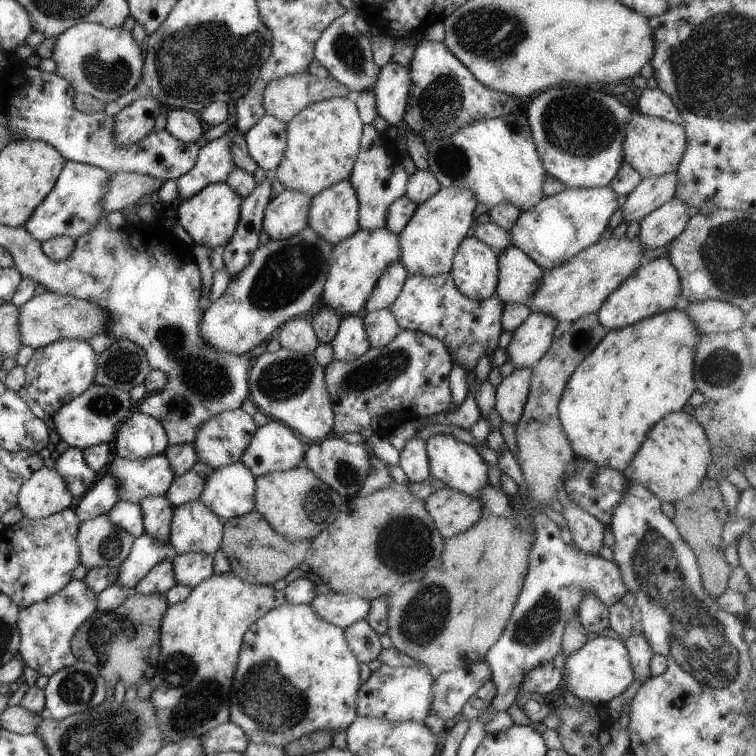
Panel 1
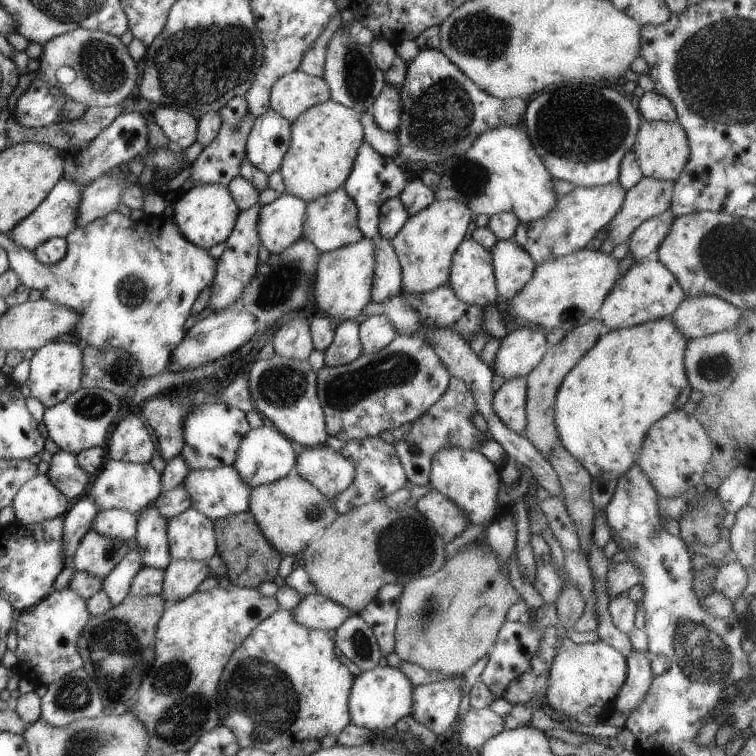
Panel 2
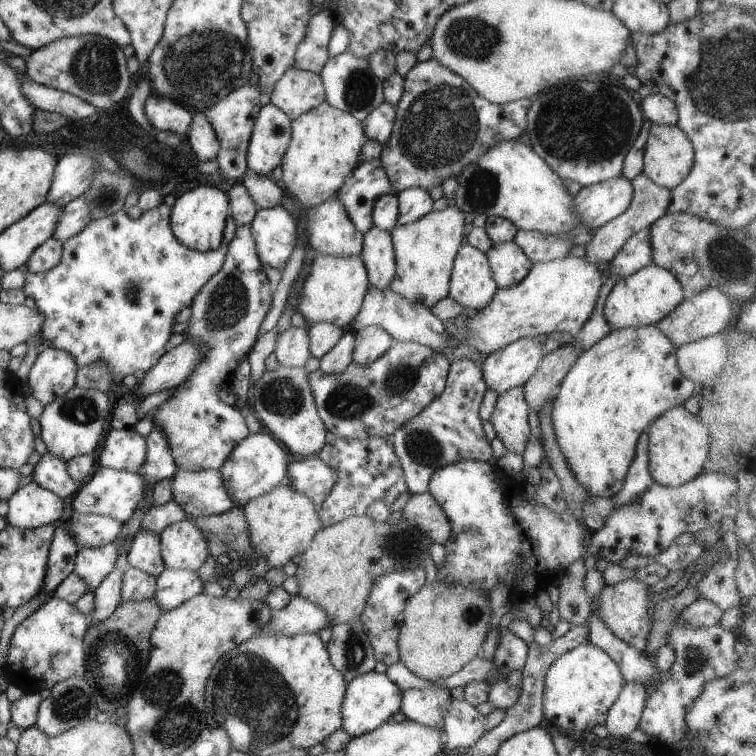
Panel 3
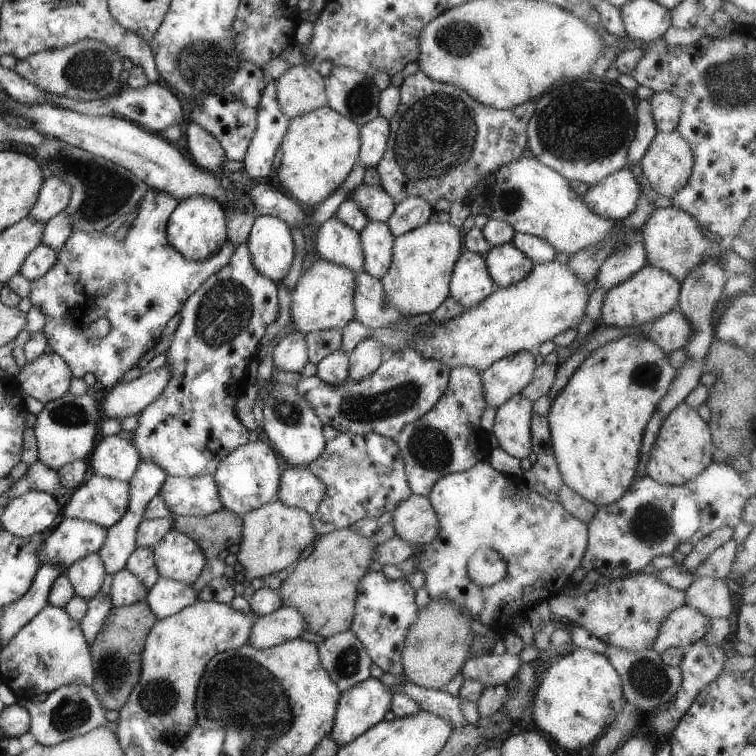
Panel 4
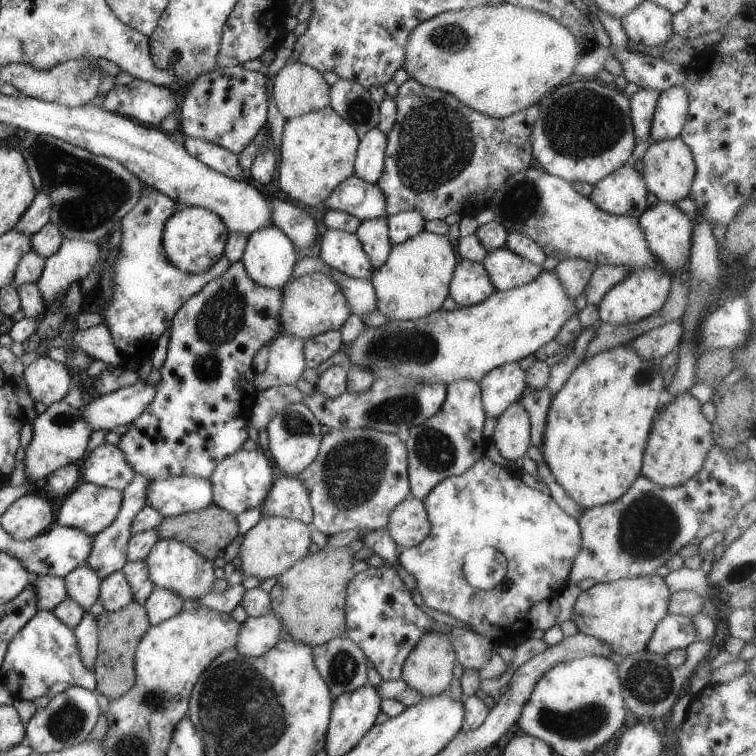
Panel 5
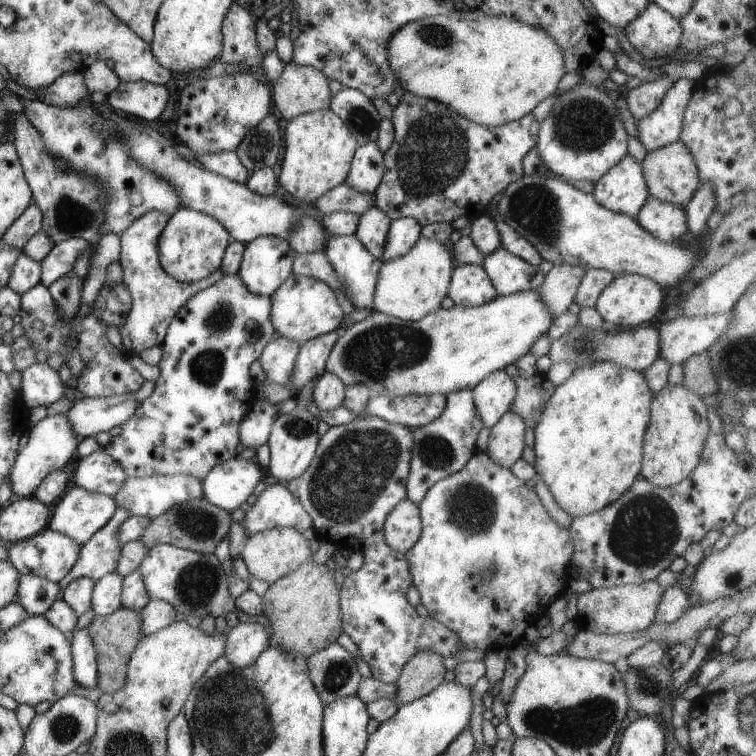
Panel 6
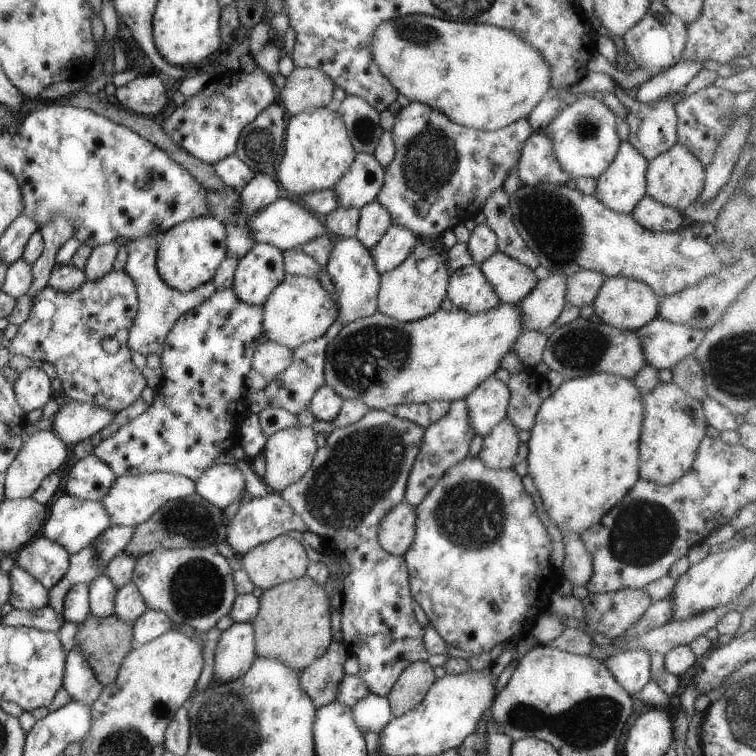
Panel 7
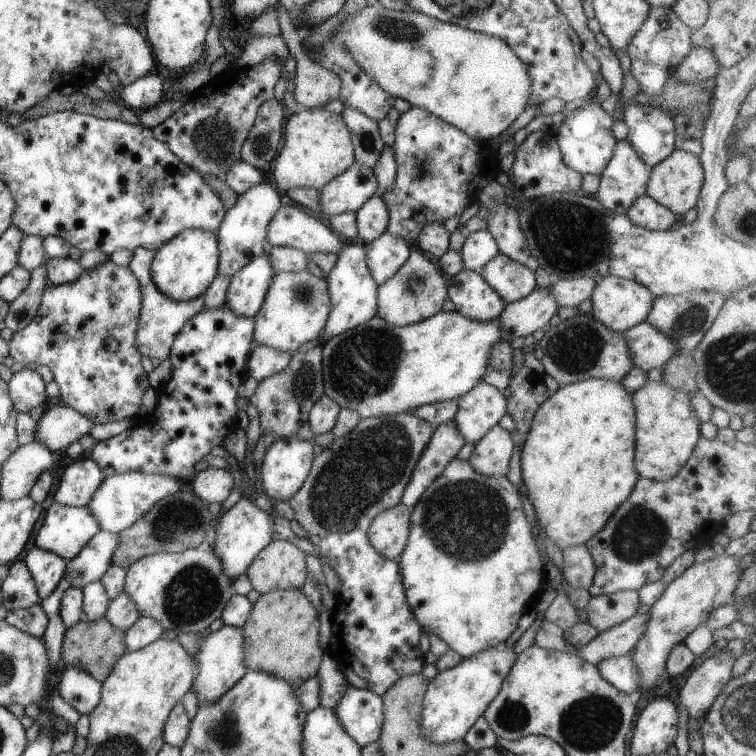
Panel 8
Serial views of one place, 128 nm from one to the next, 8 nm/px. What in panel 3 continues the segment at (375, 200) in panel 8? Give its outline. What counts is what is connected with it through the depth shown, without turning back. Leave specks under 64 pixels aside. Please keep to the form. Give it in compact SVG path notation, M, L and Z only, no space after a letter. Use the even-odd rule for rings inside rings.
M372 225L363 236L361 252L369 284L384 290L396 272L396 259L391 232Z

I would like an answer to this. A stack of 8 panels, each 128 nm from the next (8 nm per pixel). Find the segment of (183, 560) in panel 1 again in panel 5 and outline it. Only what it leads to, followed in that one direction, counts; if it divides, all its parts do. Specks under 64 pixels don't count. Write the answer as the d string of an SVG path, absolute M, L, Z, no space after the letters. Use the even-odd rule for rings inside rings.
M155 586L144 608L147 610L149 624L154 626L176 616L188 605L181 596L178 596L178 593Z

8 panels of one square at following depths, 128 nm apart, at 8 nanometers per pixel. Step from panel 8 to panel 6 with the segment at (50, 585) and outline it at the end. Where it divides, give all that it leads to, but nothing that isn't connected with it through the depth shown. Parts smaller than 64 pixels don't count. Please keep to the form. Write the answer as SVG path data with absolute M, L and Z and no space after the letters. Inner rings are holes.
M42 529L38 534L17 543L3 543L8 550L11 563L21 575L38 575L47 578L53 583L60 582L66 575L80 554L81 546L76 544L69 536L50 529Z

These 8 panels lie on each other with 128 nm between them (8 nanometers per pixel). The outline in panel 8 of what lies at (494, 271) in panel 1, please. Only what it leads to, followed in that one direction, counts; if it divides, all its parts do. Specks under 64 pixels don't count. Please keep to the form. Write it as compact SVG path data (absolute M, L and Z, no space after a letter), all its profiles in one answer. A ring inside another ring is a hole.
M463 268L458 274L448 278L448 292L455 311L479 323L498 319L505 307L502 297L479 271Z

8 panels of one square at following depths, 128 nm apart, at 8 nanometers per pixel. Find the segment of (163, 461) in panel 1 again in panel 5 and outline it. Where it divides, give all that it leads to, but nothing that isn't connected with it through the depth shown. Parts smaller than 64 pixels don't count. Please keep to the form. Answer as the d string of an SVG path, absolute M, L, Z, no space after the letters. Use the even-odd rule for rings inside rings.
M83 483L65 496L56 522L90 536L110 526L121 507L123 491Z

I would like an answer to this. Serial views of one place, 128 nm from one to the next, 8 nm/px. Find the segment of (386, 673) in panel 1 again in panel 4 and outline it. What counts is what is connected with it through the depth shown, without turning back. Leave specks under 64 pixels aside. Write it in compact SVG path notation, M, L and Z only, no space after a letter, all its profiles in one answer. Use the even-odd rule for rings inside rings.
M373 677L367 678L361 683L355 684L352 688L341 694L336 712L335 721L330 738L339 746L344 746L356 740L363 732L372 728L380 721L384 721L386 712L391 710L391 700L394 696L392 689Z

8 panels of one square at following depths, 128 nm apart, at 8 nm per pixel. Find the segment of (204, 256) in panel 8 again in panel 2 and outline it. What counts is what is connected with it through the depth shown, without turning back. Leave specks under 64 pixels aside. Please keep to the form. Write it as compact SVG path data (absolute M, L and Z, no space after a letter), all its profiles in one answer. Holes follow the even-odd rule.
M218 183L197 184L190 190L181 192L170 203L172 220L179 228L179 234L201 249L225 242L235 225L240 208L227 186Z

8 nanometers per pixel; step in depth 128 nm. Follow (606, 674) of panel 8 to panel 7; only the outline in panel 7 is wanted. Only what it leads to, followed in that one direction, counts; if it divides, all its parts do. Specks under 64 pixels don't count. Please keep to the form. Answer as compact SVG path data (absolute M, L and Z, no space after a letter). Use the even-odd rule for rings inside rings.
M630 649L613 654L603 663L631 696L639 693L650 678L650 654L644 649Z

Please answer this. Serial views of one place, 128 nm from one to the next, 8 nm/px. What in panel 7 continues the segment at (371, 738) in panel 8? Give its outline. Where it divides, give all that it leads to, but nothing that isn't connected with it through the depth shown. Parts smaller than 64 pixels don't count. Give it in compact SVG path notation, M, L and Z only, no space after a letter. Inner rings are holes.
M368 693L353 707L353 719L356 726L364 733L379 732L393 719L391 706L386 697Z

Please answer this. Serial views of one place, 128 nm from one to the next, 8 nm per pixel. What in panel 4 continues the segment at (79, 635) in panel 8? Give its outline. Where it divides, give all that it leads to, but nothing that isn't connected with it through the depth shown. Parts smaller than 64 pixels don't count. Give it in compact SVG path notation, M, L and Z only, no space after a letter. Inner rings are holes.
M146 600L138 601L126 605L125 607L114 607L108 611L102 630L98 632L93 643L90 643L89 649L94 664L94 682L92 689L97 692L101 705L104 710L119 710L133 691L134 685L140 680L140 671L142 670L141 654L147 634L158 620L152 612L150 605ZM118 672L118 686L98 686L98 674L114 678Z

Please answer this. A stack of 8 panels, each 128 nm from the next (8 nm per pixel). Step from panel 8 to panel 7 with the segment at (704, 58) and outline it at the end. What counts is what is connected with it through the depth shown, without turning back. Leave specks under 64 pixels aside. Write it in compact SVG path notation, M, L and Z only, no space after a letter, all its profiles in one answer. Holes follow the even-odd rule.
M682 59L678 61L674 66L668 68L668 70L657 72L655 77L637 86L631 93L634 98L640 102L654 102L660 99L665 99L666 96L672 94L672 92L682 91L686 85L694 78L700 70L704 68L704 62L701 60Z

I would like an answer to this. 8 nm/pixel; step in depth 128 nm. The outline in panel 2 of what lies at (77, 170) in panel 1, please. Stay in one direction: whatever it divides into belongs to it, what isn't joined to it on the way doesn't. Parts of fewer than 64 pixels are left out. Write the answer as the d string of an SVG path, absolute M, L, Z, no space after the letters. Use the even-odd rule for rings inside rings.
M62 177L56 186L48 193L48 196L34 209L24 220L21 220L12 230L9 237L19 248L33 251L39 244L49 241L54 237L68 236L76 228L78 205L81 204L82 191L75 181Z

